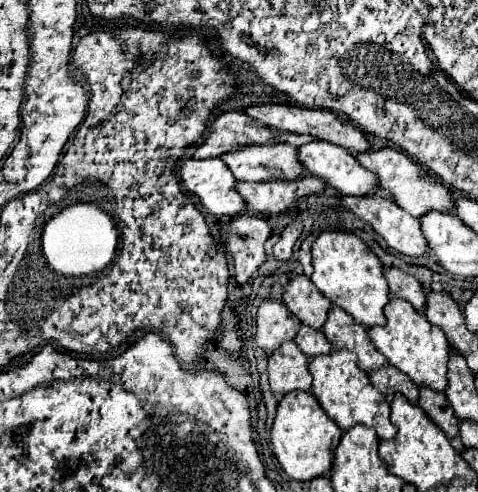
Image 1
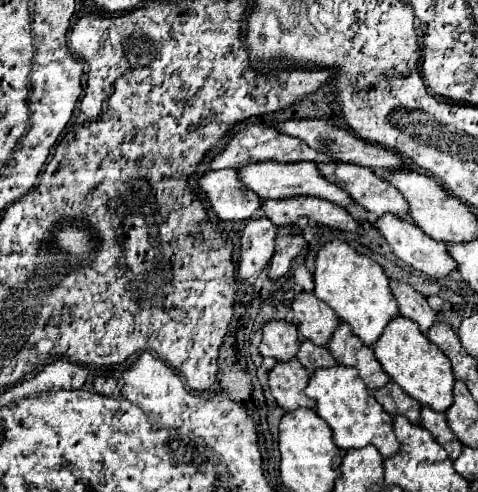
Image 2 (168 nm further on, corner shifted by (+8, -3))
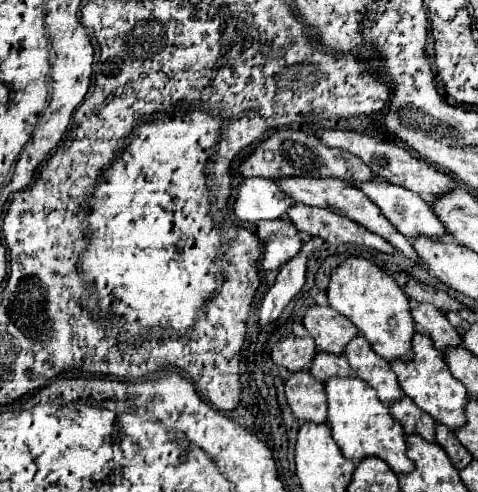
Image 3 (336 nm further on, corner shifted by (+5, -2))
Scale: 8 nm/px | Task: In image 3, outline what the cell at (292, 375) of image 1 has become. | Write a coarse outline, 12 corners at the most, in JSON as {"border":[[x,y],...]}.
{"border":[[309,371],[285,381],[285,397],[299,421],[327,419],[325,385]]}

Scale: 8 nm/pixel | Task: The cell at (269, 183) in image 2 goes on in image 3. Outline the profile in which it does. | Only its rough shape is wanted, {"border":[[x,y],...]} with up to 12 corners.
{"border":[[273,179],[297,203],[327,207],[417,261],[409,239],[339,179]]}

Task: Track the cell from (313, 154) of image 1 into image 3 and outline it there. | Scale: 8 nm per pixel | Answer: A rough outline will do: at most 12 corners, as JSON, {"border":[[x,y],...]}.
{"border":[[379,177],[359,183],[405,235],[445,233],[419,195]]}

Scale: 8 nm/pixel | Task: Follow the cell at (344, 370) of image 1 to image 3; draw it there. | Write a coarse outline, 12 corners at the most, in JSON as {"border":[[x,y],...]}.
{"border":[[359,377],[325,383],[335,443],[411,471],[403,427]]}

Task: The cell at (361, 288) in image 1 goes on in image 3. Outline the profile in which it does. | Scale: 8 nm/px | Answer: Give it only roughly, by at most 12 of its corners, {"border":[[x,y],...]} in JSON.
{"border":[[349,255],[329,305],[387,361],[411,359],[415,327],[397,281]]}

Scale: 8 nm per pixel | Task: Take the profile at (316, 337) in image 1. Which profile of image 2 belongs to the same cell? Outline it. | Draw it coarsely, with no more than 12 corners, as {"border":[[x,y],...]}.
{"border":[[302,342],[296,354],[308,370],[332,368],[338,362],[328,348]]}

